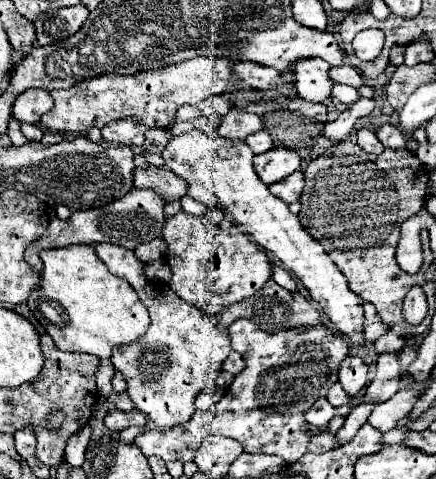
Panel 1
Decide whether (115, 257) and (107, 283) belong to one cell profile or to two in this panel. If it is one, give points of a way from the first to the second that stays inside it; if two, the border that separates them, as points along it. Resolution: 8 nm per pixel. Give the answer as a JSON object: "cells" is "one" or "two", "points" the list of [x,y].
{"cells":"two","points":[[95,247],[95,252],[103,259],[106,267],[115,276],[127,280],[137,291],[141,302],[149,311],[150,318]]}

